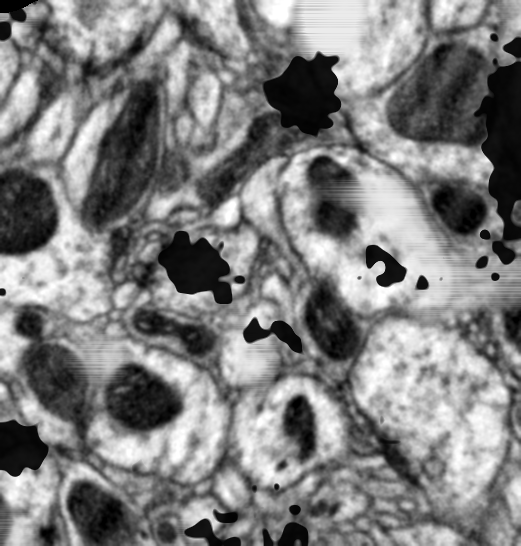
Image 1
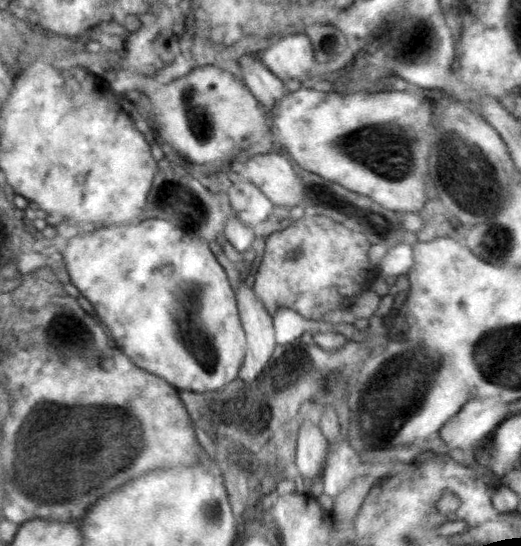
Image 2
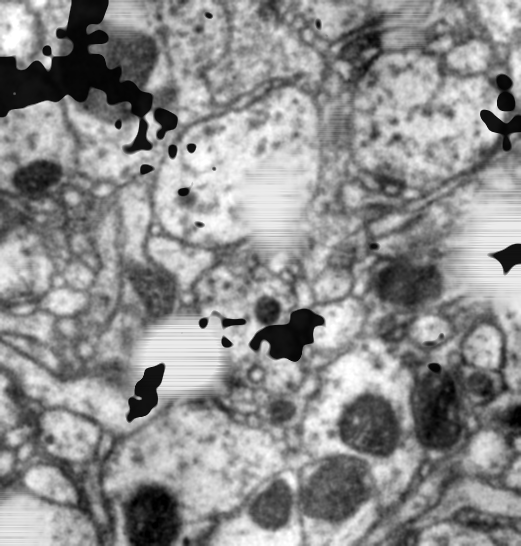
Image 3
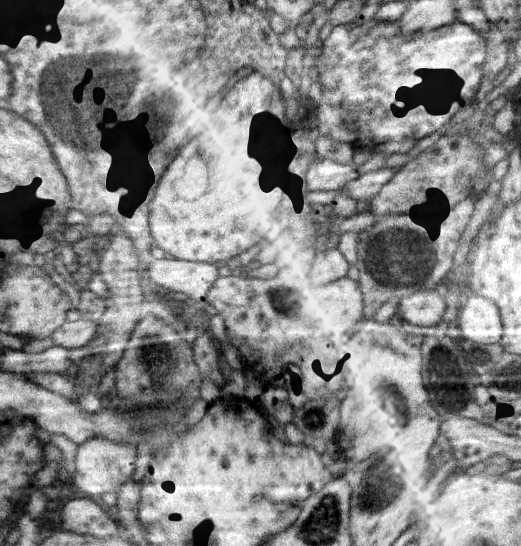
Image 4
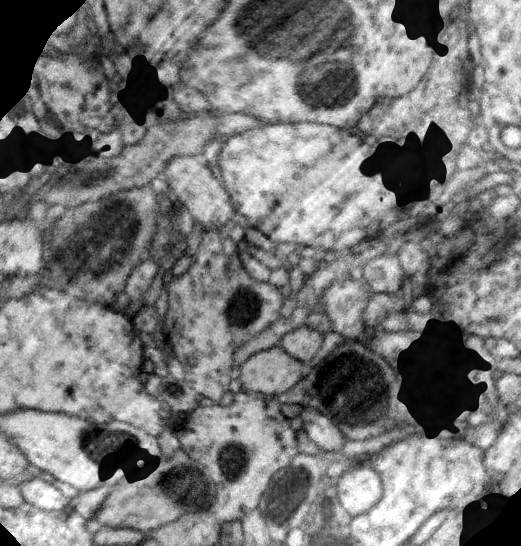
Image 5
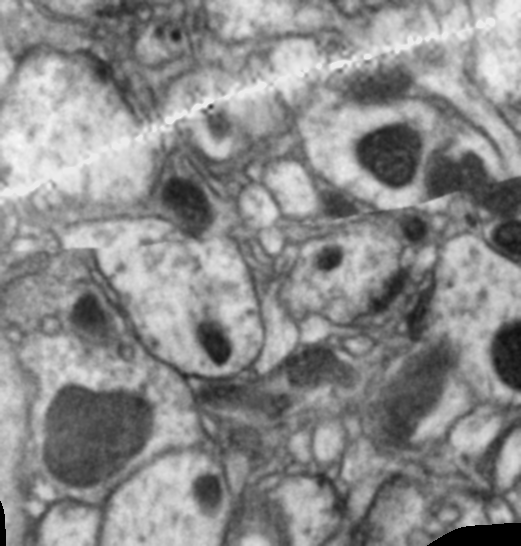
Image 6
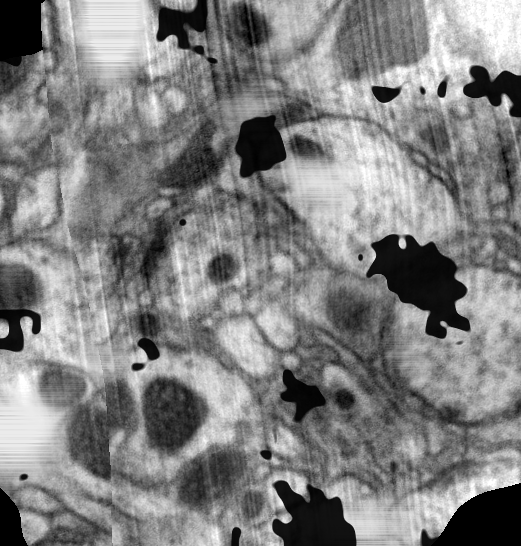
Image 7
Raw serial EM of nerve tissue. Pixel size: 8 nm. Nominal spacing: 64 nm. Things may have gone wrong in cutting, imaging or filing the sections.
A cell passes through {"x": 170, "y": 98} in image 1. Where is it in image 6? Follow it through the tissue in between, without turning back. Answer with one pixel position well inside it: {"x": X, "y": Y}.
{"x": 362, "y": 459}

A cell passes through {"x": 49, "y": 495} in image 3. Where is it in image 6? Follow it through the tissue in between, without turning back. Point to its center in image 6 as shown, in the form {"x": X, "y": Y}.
{"x": 514, "y": 450}

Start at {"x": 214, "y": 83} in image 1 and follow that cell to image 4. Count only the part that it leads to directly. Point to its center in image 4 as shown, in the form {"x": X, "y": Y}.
{"x": 71, "y": 335}

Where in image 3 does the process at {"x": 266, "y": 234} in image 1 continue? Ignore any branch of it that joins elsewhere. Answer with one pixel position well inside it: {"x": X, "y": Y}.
{"x": 185, "y": 264}

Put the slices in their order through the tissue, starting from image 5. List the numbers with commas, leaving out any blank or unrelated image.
5, 4, 3, 7, 6, 2, 1

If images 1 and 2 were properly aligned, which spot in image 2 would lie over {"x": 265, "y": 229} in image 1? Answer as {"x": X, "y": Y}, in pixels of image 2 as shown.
{"x": 250, "y": 295}

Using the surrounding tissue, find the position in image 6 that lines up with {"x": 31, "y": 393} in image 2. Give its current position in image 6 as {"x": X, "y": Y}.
{"x": 58, "y": 378}

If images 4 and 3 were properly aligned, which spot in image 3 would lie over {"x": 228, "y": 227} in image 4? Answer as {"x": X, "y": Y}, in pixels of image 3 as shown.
{"x": 232, "y": 210}

